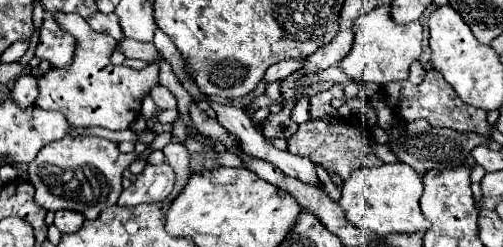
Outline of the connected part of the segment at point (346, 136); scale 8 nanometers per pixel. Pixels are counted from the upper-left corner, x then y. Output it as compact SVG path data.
M303 122L299 126L299 130L287 140L289 142L289 150L291 154L299 154L305 156L317 164L321 164L327 170L337 172L343 180L347 180L359 166L381 166L383 162L373 154L371 146L365 142L363 130L355 128L355 124L349 122L341 122L337 126L327 124L327 122Z

